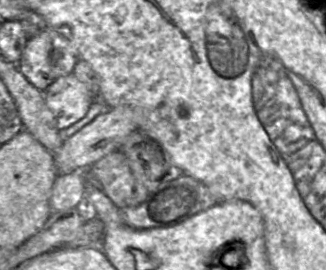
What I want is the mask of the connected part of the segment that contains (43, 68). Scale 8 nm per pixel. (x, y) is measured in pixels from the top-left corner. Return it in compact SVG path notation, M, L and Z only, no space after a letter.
M44 26L39 33L27 39L17 66L35 88L44 92L58 77L72 73L78 59L72 40L54 28Z

